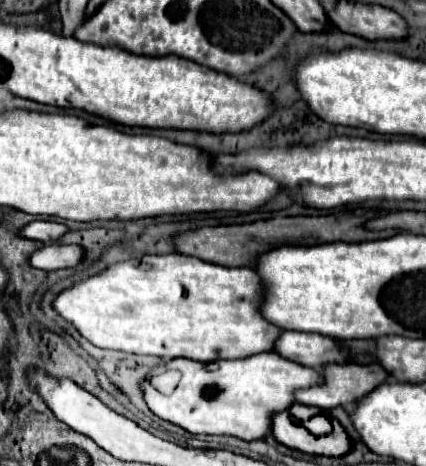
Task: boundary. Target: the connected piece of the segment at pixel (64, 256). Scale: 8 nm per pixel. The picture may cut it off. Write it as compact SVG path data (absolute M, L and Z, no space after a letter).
M43 245L41 249L33 251L29 257L31 267L51 271L63 267L75 267L83 255L79 245Z

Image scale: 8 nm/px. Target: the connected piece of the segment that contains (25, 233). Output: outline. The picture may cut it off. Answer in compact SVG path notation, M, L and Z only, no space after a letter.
M31 221L19 231L19 237L35 239L35 241L41 241L41 243L53 243L55 239L59 239L67 231L69 229L65 225L55 223L55 221Z

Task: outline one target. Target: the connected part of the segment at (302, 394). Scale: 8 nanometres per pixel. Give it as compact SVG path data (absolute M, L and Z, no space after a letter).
M345 361L345 363L327 363L321 367L321 377L323 381L321 383L315 383L307 389L299 389L295 391L295 401L297 403L303 403L303 405L313 405L313 407L319 407L319 409L331 409L331 407L347 407L351 405L351 401L359 399L361 395L369 393L371 389L375 389L375 385L383 383L389 375L383 367L379 365L359 365L359 363L351 363L351 361Z

